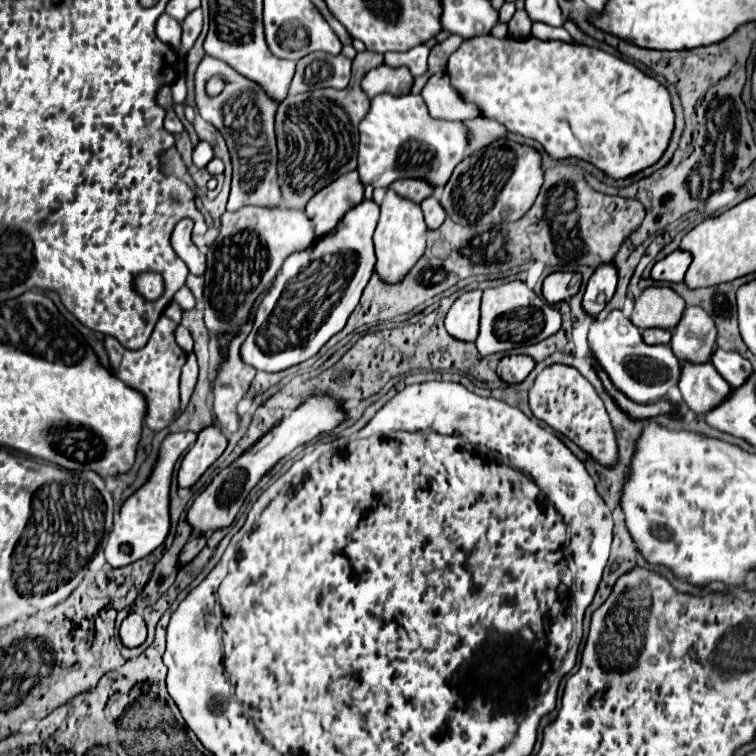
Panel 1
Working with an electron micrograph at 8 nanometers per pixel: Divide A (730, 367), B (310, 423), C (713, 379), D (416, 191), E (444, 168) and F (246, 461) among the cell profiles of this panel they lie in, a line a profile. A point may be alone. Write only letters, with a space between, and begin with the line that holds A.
A
B F
C
D
E

